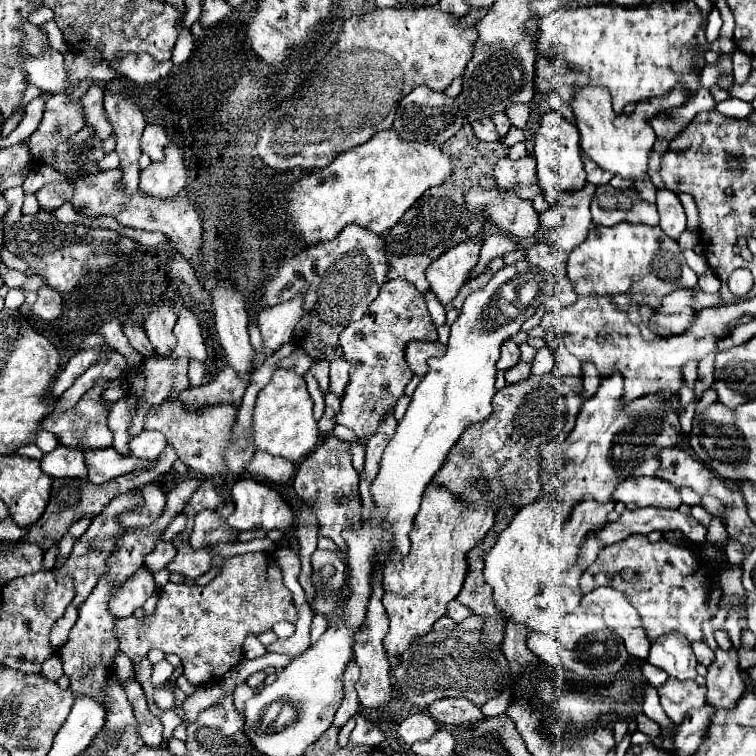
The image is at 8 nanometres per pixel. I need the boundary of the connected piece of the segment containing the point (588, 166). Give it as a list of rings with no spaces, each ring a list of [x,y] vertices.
[[[582,156],[582,162],[584,162],[584,170],[586,170],[586,174],[588,174],[588,182],[590,184],[608,184],[612,178],[614,178],[614,174],[612,172],[608,172],[608,170],[600,170],[598,166],[596,166],[596,162],[592,162],[588,156]]]

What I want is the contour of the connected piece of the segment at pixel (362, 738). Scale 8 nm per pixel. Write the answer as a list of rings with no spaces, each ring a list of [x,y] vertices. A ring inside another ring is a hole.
[[[356,714],[354,718],[356,718],[356,728],[350,736],[350,746],[356,746],[356,744],[380,746],[384,742],[384,734],[380,732],[380,728],[376,724],[372,724],[370,720],[366,720],[360,714]]]

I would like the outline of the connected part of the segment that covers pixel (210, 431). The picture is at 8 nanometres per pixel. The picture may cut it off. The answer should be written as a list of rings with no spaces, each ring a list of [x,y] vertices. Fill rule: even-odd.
[[[188,358],[176,360],[174,368],[174,384],[172,384],[172,398],[164,400],[160,406],[154,406],[148,410],[144,418],[144,430],[158,430],[166,436],[166,442],[176,448],[180,460],[192,468],[194,472],[200,472],[204,476],[216,476],[226,472],[224,464],[224,450],[232,438],[232,426],[236,420],[236,412],[230,404],[212,404],[212,406],[202,406],[198,410],[188,410],[182,402],[178,402],[174,396],[190,388],[188,380]]]

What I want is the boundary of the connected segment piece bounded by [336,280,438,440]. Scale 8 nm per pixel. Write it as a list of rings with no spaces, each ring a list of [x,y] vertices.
[[[392,280],[384,282],[380,296],[372,302],[368,316],[352,326],[344,328],[340,334],[340,346],[344,350],[344,360],[350,364],[350,382],[342,398],[342,412],[336,422],[352,428],[362,440],[370,438],[384,420],[384,414],[392,412],[396,400],[404,394],[406,384],[412,380],[414,372],[408,368],[404,350],[410,340],[434,342],[438,338],[436,326],[428,314],[422,294],[412,290],[410,282]]]

